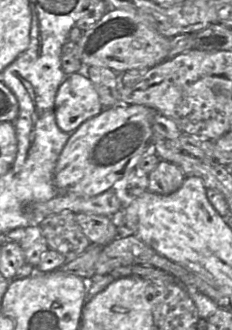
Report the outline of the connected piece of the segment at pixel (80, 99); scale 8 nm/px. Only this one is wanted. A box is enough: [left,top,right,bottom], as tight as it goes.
[55,71,102,133]

